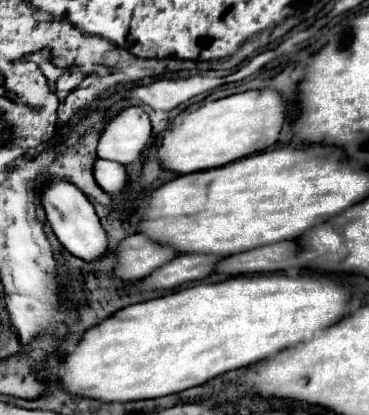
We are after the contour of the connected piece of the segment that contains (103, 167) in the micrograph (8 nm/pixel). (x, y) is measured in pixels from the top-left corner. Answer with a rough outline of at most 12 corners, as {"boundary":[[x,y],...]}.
{"boundary":[[97,159],[95,181],[103,191],[119,197],[127,185],[125,167]]}

